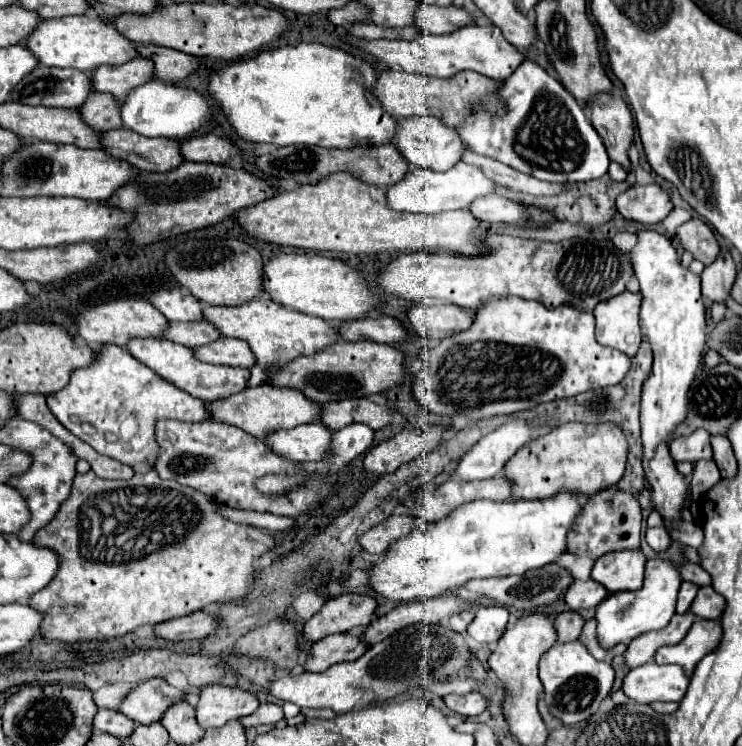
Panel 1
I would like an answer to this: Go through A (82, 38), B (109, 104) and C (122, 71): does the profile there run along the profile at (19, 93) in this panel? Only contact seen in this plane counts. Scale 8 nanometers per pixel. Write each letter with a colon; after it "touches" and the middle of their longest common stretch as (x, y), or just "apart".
A: touches (65, 67)
B: touches (87, 98)
C: touches (91, 81)

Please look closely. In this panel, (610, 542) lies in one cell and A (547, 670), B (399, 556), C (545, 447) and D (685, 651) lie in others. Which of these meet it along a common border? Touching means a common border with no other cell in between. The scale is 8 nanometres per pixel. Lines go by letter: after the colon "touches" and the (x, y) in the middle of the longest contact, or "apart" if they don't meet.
A: apart
B: touches (574, 523)
C: touches (598, 491)
D: apart

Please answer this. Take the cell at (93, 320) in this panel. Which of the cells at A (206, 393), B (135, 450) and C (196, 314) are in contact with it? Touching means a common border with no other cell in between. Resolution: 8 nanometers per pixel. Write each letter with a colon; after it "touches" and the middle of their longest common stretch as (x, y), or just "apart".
A: touches (143, 338)
B: touches (111, 344)
C: touches (159, 310)

